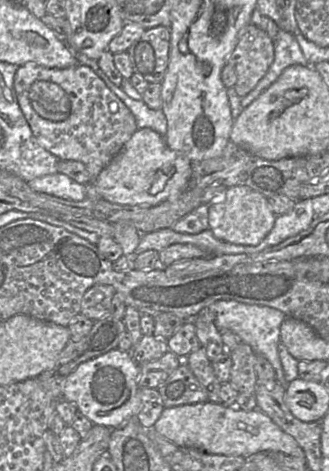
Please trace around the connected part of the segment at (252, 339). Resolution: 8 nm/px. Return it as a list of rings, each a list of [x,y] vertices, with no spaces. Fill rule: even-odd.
[[[219,300],[215,302],[217,312],[215,324],[217,328],[229,329],[236,333],[242,342],[249,344],[256,354],[268,359],[276,372],[276,379],[287,389],[287,381],[279,357],[278,346],[281,342],[280,327],[286,315],[273,307],[246,304],[235,300]]]

